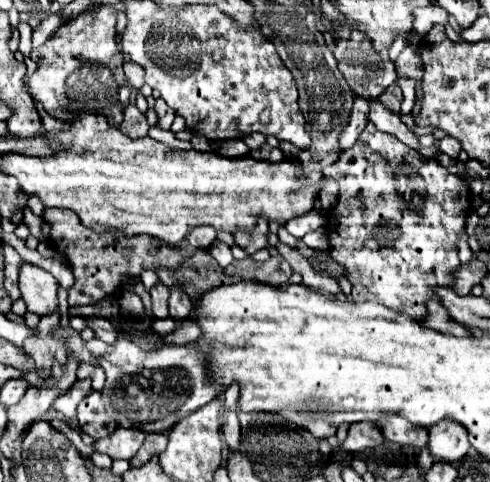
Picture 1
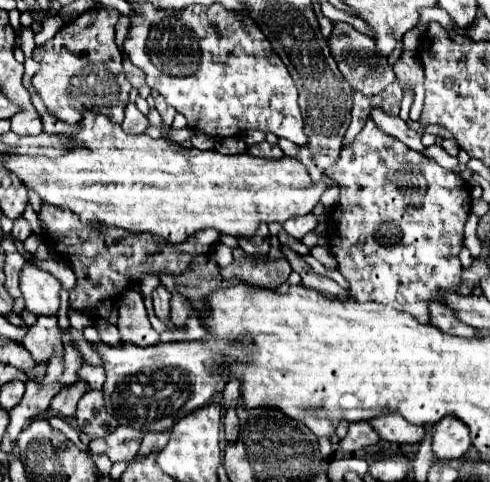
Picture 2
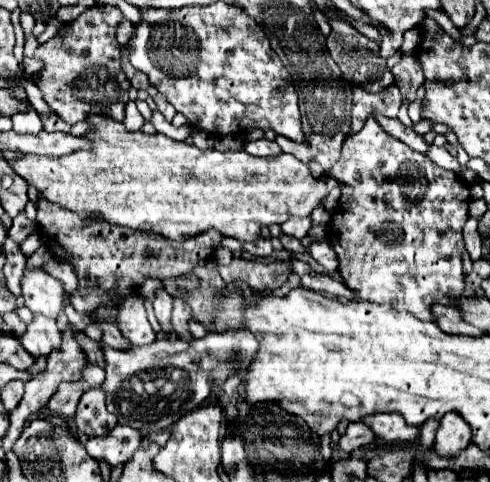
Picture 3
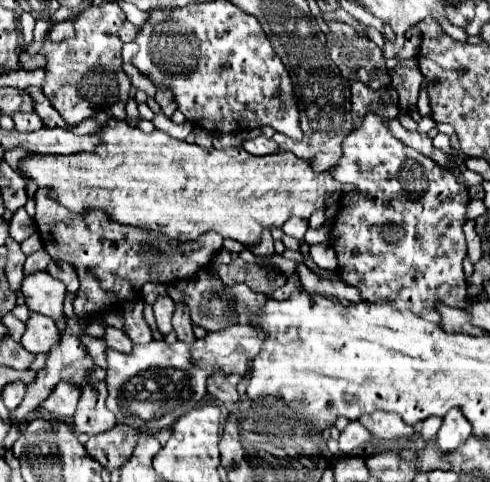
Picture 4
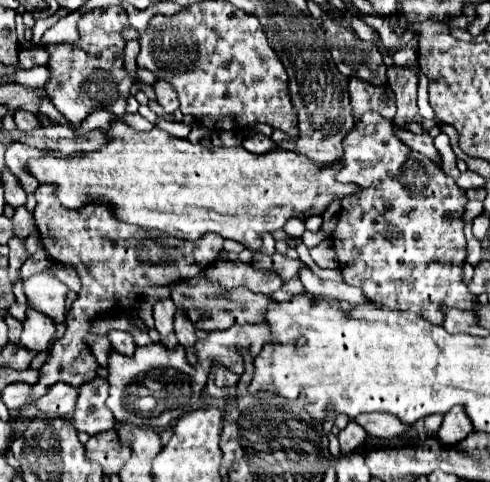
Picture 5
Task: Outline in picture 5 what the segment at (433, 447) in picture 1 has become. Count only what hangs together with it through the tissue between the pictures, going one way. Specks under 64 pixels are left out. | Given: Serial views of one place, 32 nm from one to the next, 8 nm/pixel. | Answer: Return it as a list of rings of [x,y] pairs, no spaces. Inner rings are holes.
[[[454,406],[446,416],[444,422],[438,430],[438,438],[444,446],[454,446],[456,442],[460,442],[464,436],[468,436],[472,432],[472,420],[468,420],[468,414],[464,410],[464,406]]]

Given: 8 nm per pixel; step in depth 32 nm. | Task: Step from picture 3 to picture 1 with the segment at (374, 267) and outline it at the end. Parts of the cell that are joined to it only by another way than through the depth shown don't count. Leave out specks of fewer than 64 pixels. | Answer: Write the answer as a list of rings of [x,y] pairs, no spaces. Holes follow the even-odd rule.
[[[372,122],[366,124],[356,144],[342,150],[340,158],[322,172],[324,176],[334,178],[340,186],[338,204],[328,214],[326,234],[330,242],[330,256],[346,268],[346,278],[352,284],[352,300],[372,300],[424,322],[426,302],[438,298],[434,288],[452,288],[456,280],[454,272],[460,266],[458,236],[464,230],[464,222],[470,212],[468,182],[442,168],[436,160],[424,158],[406,144],[400,144],[394,136],[380,132],[372,126]]]

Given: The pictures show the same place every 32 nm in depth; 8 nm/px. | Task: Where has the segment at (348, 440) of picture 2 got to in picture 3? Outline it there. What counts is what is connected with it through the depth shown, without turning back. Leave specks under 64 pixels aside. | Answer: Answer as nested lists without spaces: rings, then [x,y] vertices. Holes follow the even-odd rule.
[[[350,422],[346,432],[340,436],[338,448],[340,448],[342,454],[352,454],[360,446],[366,446],[366,444],[374,442],[374,438],[376,438],[374,432],[364,422]]]

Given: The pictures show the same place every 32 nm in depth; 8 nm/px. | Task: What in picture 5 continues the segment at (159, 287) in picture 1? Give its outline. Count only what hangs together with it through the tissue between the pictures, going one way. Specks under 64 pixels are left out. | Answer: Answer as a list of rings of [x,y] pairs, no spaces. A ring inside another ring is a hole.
[[[160,300],[154,304],[154,326],[162,340],[174,332],[174,314],[176,306],[172,300]]]

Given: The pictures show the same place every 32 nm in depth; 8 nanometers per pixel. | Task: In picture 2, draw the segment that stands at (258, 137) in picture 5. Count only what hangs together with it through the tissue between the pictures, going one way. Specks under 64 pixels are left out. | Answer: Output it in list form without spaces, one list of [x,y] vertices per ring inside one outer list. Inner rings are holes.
[[[266,140],[248,146],[246,152],[252,154],[252,156],[262,156],[262,158],[280,158],[280,156],[284,156],[278,144],[270,144],[270,142],[266,142]]]

